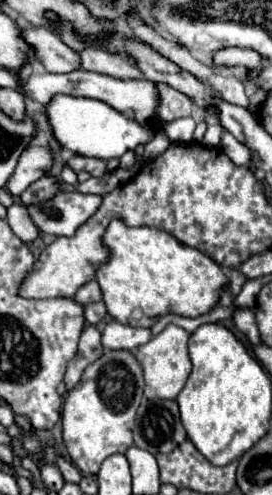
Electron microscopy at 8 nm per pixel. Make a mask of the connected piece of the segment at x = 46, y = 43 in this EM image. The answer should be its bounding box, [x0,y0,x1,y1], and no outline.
[21,27,79,73]

